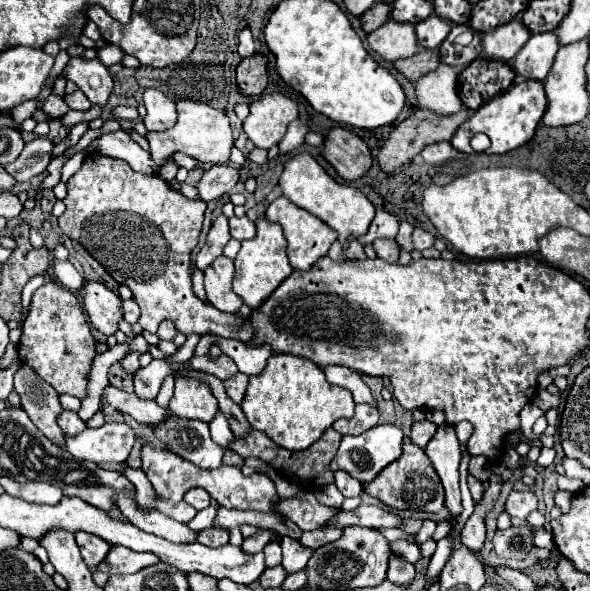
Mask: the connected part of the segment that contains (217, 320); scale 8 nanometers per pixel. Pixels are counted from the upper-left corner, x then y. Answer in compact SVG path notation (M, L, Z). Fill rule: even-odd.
M87 154L79 172L67 182L67 196L63 202L67 210L59 216L59 228L71 240L83 244L119 284L131 288L141 308L137 322L143 330L155 334L159 322L169 318L185 336L193 332L211 332L241 342L253 336L249 320L209 308L193 294L191 252L201 234L207 208L203 200L189 200L161 180L159 174L143 176L119 158Z

